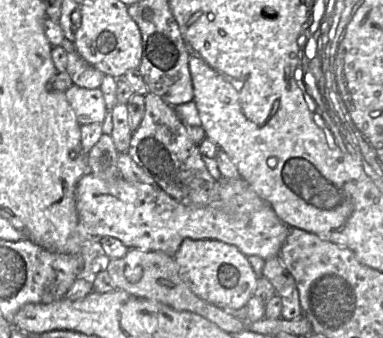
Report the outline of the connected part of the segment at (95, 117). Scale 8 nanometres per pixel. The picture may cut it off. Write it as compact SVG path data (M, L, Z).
M73 83L65 94L79 124L103 123L107 107L100 87L89 89Z

